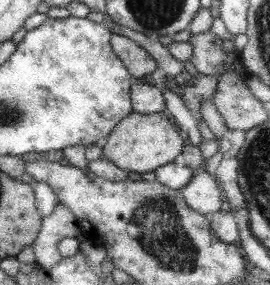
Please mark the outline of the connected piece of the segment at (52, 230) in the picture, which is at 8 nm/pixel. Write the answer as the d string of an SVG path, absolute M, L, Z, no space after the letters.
M59 204L49 217L44 218L41 233L33 245L37 263L47 269L55 267L64 258L61 256L59 242L66 237L77 238L80 233L77 216L66 205Z

